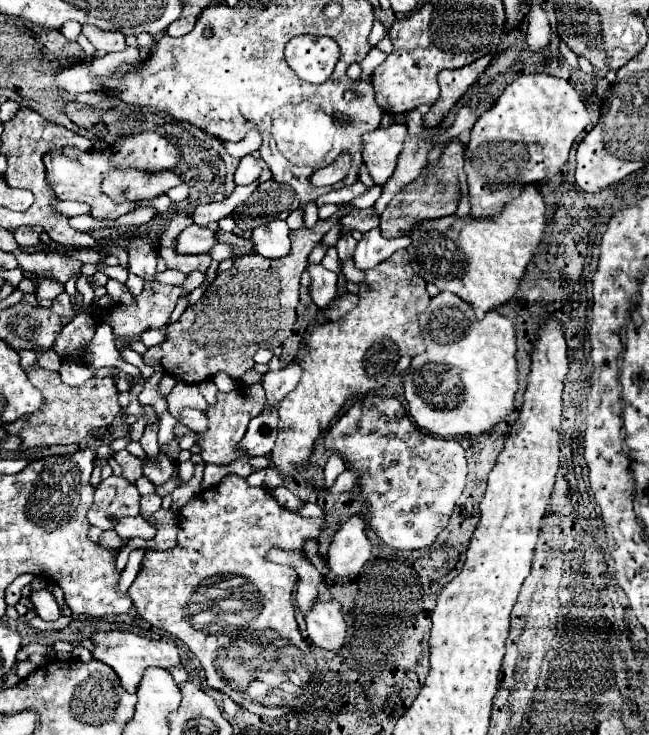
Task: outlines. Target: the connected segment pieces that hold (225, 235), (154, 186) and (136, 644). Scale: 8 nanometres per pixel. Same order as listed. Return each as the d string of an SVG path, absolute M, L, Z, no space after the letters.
M215 230L215 238L217 242L223 242L227 246L231 246L233 250L233 256L239 258L239 256L245 256L245 254L251 254L253 252L253 244L251 240L245 240L233 232L223 232L223 230Z
M113 168L107 172L101 192L111 196L115 202L131 202L143 198L155 198L169 188L181 184L181 176L173 172L145 172L145 170L131 170L131 168Z
M97 630L97 632L91 634L91 642L93 642L93 652L91 652L93 658L111 666L117 672L117 676L121 680L121 686L131 694L137 690L145 668L161 666L161 668L167 670L167 668L179 664L179 654L177 654L175 644L167 644L167 642L159 642L159 640L147 640L147 638L141 638L133 632L125 632L125 630L99 632Z

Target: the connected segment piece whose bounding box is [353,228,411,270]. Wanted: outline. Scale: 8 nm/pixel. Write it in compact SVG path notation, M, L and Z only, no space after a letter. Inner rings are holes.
M373 228L369 232L363 234L363 238L359 240L355 252L353 252L353 258L355 258L355 266L359 270L367 270L383 260L387 260L393 252L401 250L401 248L407 248L407 244L411 244L411 240L407 236L401 236L401 238L385 238L381 234L379 228Z

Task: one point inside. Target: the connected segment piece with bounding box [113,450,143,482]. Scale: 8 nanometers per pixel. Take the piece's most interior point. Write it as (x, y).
(131, 466)

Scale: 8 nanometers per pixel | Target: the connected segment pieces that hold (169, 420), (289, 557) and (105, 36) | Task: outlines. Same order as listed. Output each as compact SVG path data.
M165 410L161 416L159 416L159 444L167 444L175 434L173 434L173 426L177 424L177 420L169 414L169 410Z
M271 548L267 552L267 558L277 564L287 564L295 568L298 583L296 592L296 604L303 614L307 614L307 608L318 598L318 587L323 581L317 568L311 564L311 560L305 556L303 550L281 550L281 548Z
M83 26L83 34L89 38L89 42L95 46L97 52L101 54L109 54L109 52L121 52L127 48L125 44L125 36L121 32L105 32L99 30L97 26Z

